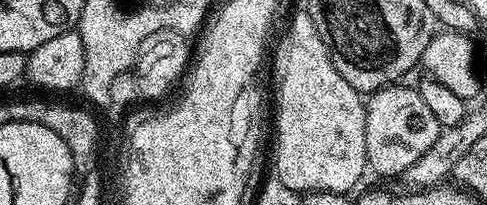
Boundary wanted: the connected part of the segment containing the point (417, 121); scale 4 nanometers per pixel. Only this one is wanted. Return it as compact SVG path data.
M404 82L389 84L371 93L367 97L364 113L368 168L380 176L399 177L434 146L442 131L434 114L430 114L430 106L422 102L419 91L415 87L407 88Z

